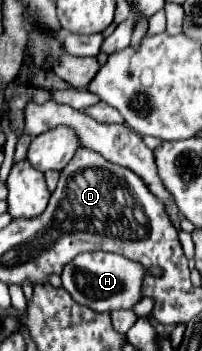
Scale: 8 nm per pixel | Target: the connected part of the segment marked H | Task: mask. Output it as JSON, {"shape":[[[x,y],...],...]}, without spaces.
{"shape":[[[82,253],[62,271],[62,285],[68,289],[74,301],[90,307],[92,311],[114,311],[114,309],[132,309],[140,299],[144,269],[134,261],[128,261],[116,253]]]}

